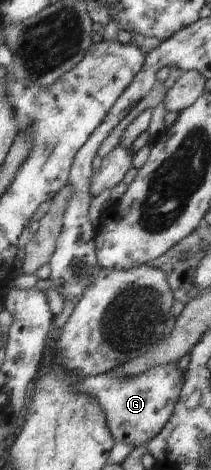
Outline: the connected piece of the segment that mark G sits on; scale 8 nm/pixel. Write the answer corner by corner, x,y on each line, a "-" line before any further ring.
168,363
133,377
106,373
82,378
73,387
99,402
108,421
108,430
116,442
136,448
149,443
164,428
175,409
184,381
185,373
178,363

